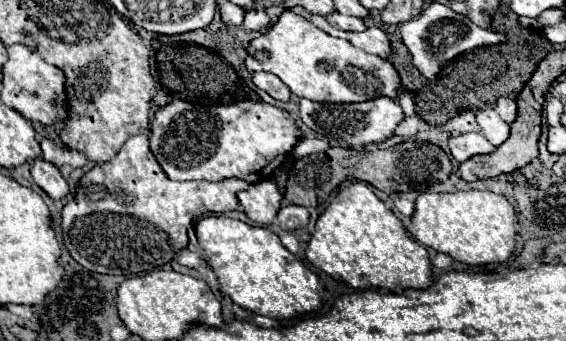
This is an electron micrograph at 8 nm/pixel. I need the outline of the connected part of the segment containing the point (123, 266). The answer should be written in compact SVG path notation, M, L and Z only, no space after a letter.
M146 135L130 137L122 151L106 163L94 165L78 185L78 191L70 203L62 209L62 235L64 245L84 269L106 275L130 275L140 271L152 271L168 263L180 249L188 245L188 225L206 213L228 213L238 209L238 191L248 187L242 179L222 181L172 181L164 175L160 163L148 147Z

